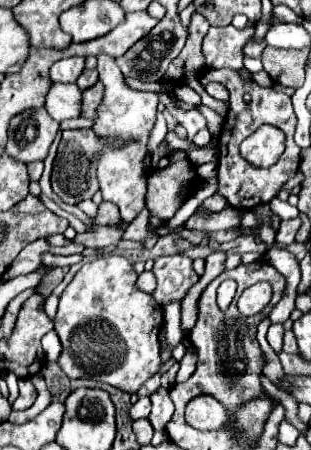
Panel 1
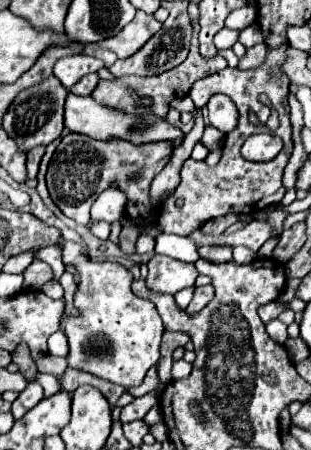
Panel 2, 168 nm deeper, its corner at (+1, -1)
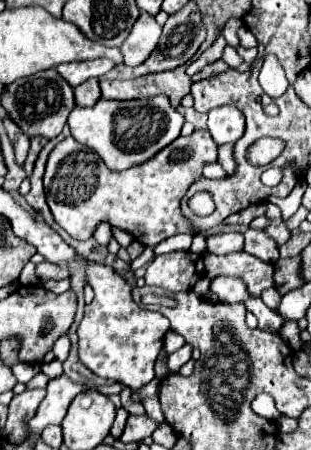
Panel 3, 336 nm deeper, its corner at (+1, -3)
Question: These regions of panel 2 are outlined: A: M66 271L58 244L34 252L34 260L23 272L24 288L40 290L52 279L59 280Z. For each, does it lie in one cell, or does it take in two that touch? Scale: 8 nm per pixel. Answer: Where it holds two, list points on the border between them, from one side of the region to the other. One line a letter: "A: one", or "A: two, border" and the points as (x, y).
A: two, border (34, 259), (42, 260), (51, 269), (54, 278)

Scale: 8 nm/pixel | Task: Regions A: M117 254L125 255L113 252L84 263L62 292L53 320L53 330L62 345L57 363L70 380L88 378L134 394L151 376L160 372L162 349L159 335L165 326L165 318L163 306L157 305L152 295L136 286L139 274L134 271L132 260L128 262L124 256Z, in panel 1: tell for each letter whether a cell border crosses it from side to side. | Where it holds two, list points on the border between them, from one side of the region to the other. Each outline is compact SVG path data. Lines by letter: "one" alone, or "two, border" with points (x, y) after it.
A: one

